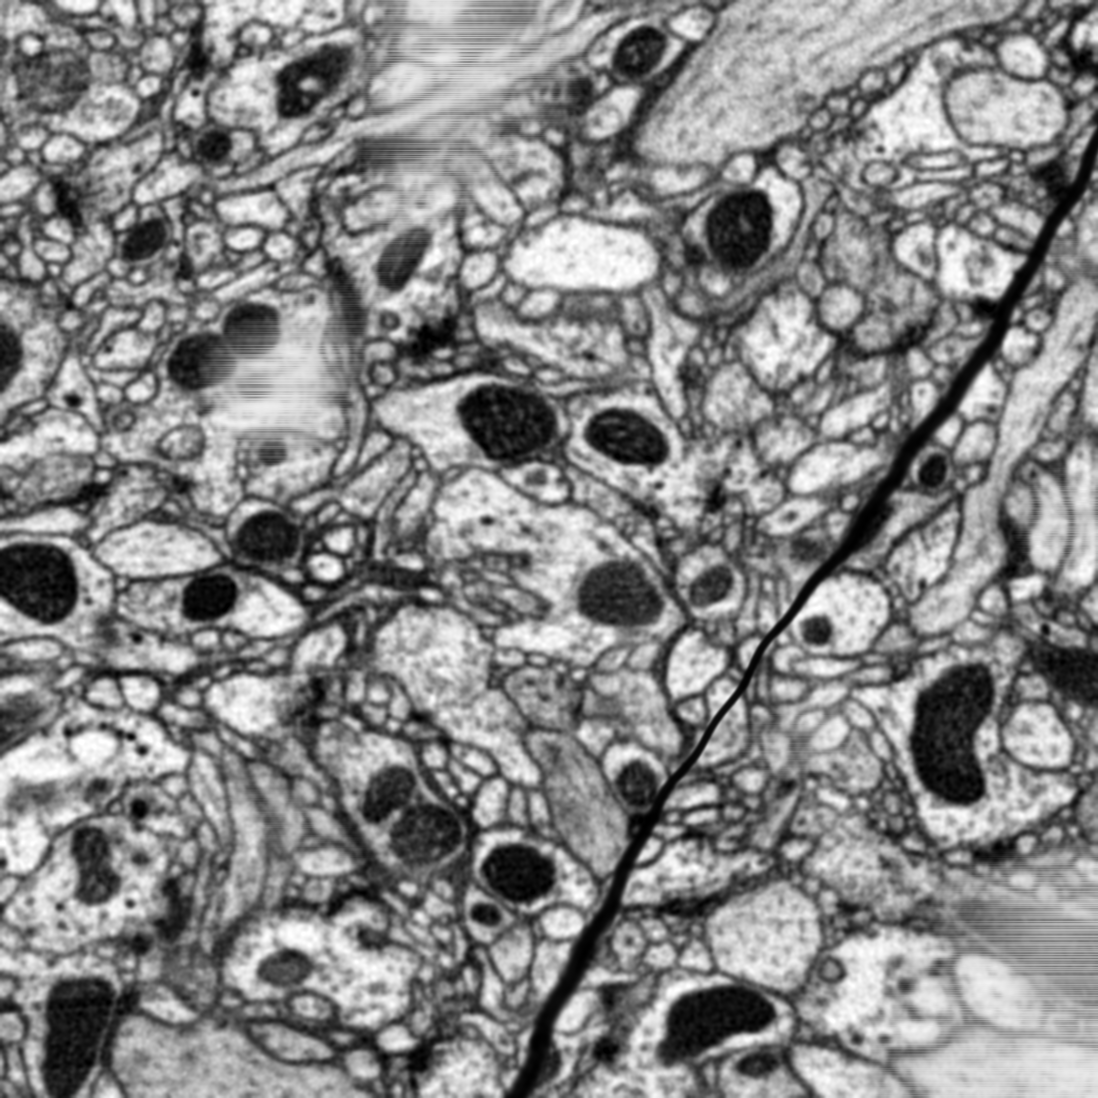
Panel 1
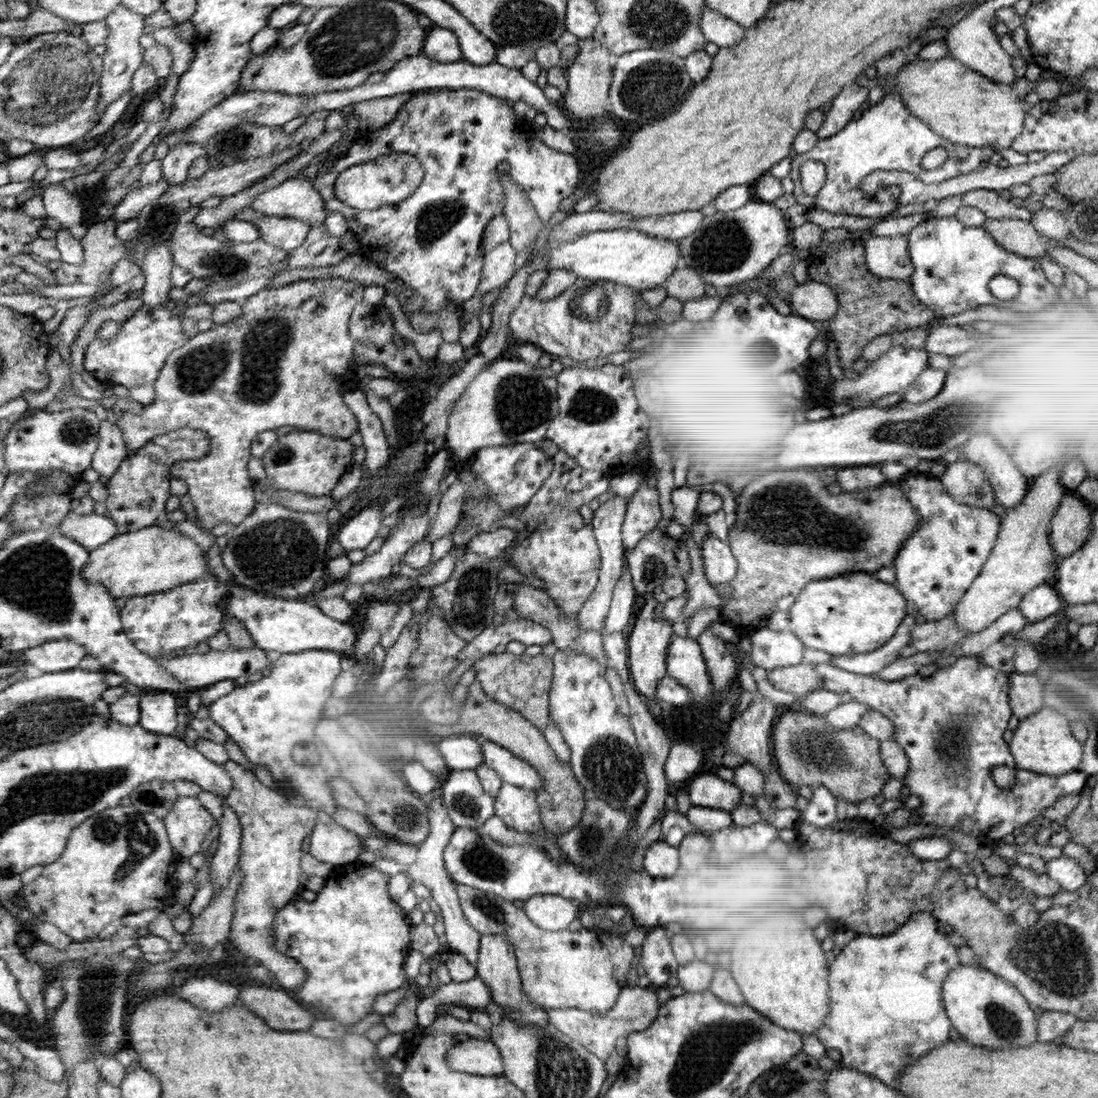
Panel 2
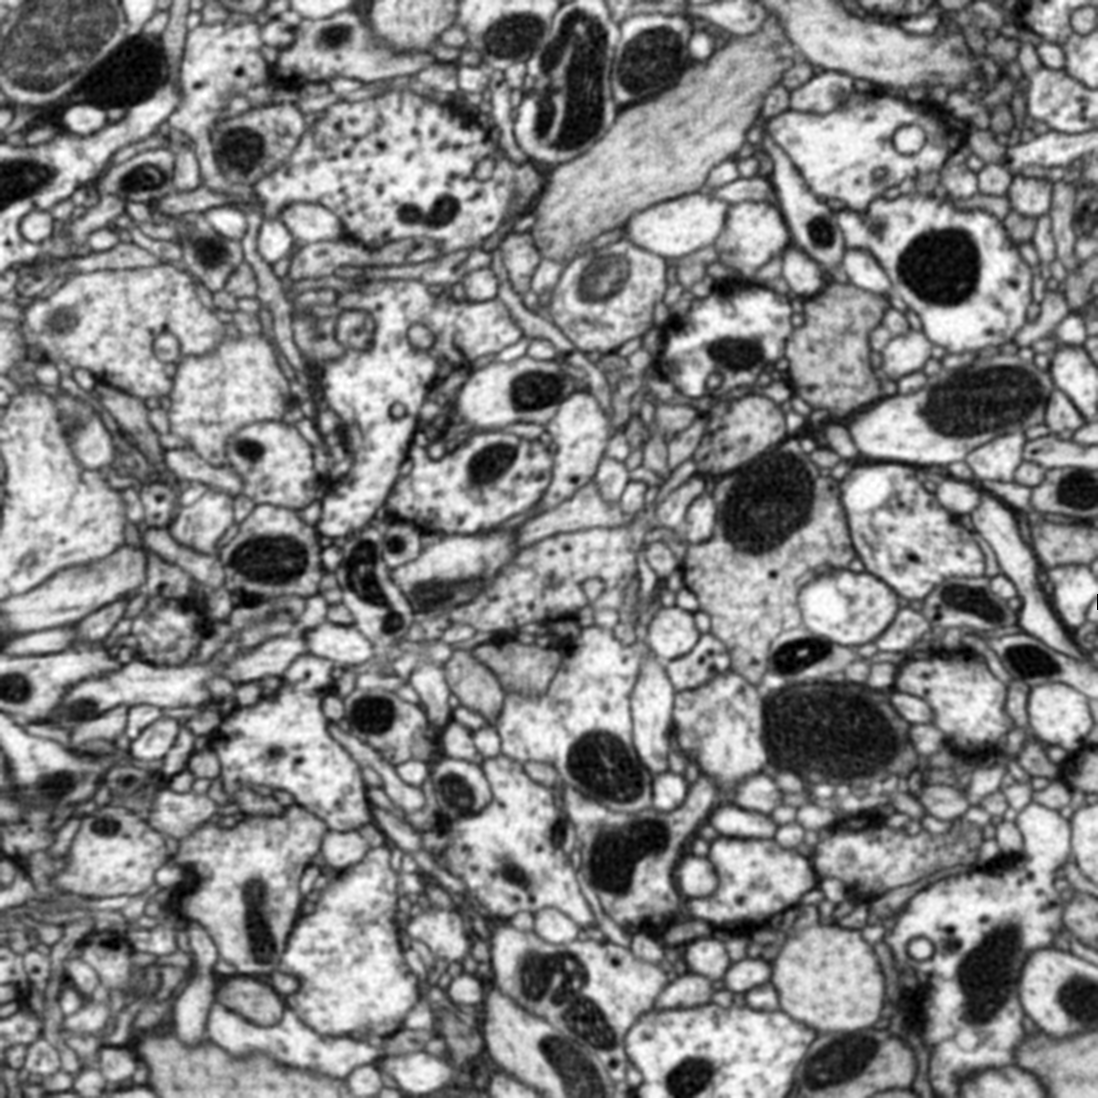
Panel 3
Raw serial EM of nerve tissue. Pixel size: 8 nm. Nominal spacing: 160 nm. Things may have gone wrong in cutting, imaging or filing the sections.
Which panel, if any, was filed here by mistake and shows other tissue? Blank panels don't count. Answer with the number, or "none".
none

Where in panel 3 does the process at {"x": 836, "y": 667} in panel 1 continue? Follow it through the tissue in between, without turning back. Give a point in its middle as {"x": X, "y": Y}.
{"x": 907, "y": 630}

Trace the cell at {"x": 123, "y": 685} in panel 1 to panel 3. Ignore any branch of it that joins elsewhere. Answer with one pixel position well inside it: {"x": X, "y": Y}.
{"x": 158, "y": 739}

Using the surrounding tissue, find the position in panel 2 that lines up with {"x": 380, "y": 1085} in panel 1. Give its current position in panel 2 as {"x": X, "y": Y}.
{"x": 365, "y": 1054}

